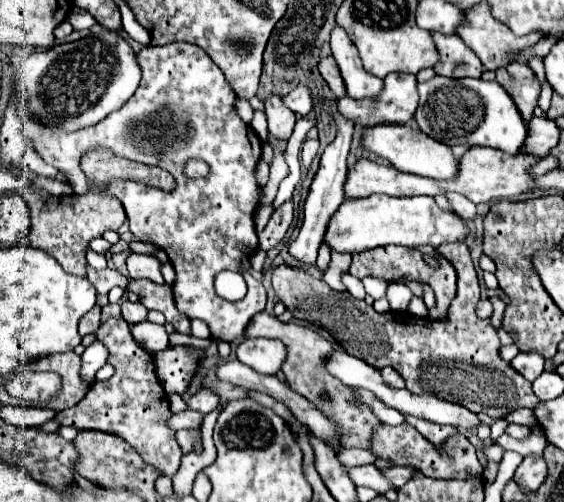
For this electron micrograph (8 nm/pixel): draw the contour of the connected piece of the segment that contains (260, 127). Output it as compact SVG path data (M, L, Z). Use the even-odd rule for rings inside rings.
M254 111L254 119L252 119L252 129L258 133L258 137L264 141L266 137L268 137L268 129L266 129L266 117L264 117L264 113L262 111Z

